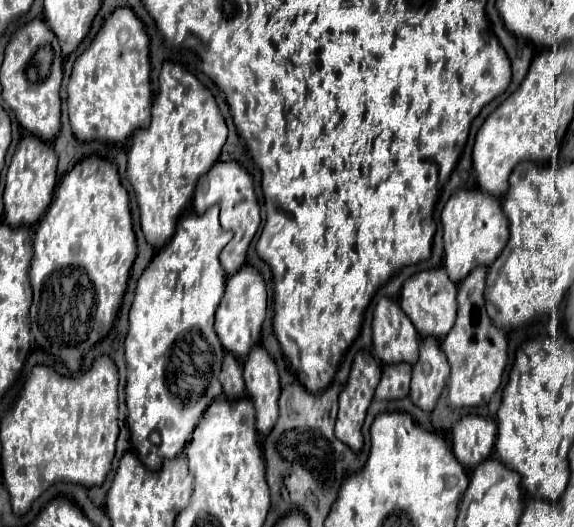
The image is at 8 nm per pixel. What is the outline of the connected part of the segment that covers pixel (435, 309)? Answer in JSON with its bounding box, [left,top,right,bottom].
[399,267,457,337]

